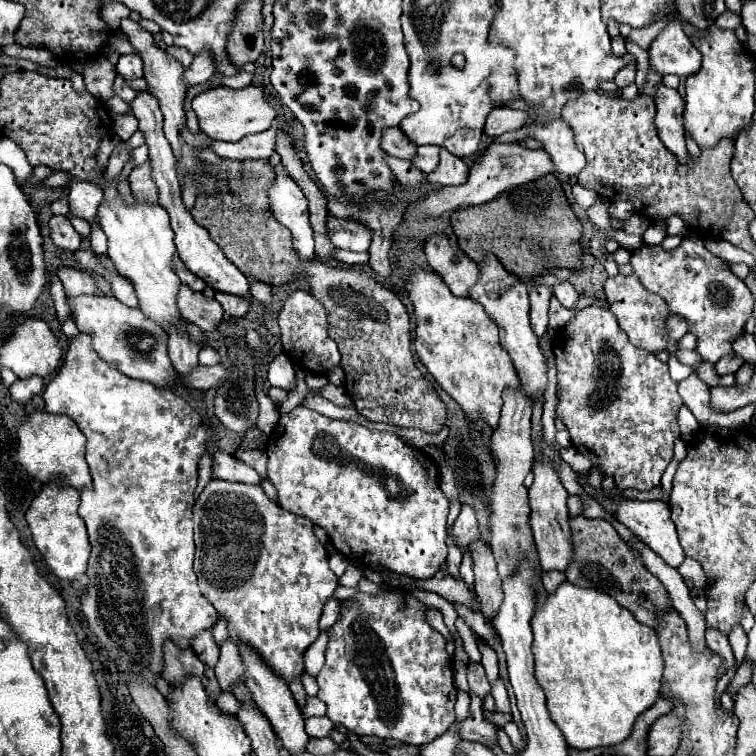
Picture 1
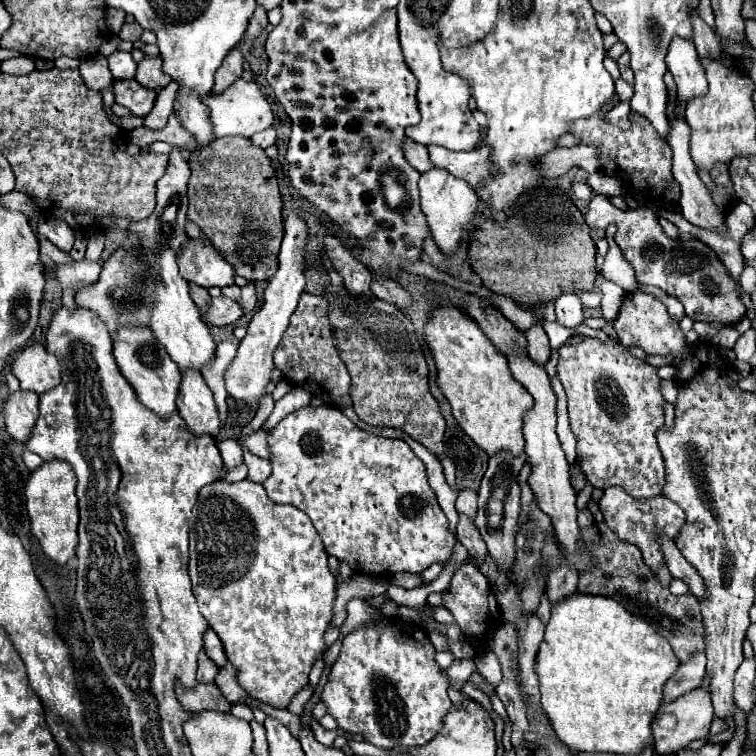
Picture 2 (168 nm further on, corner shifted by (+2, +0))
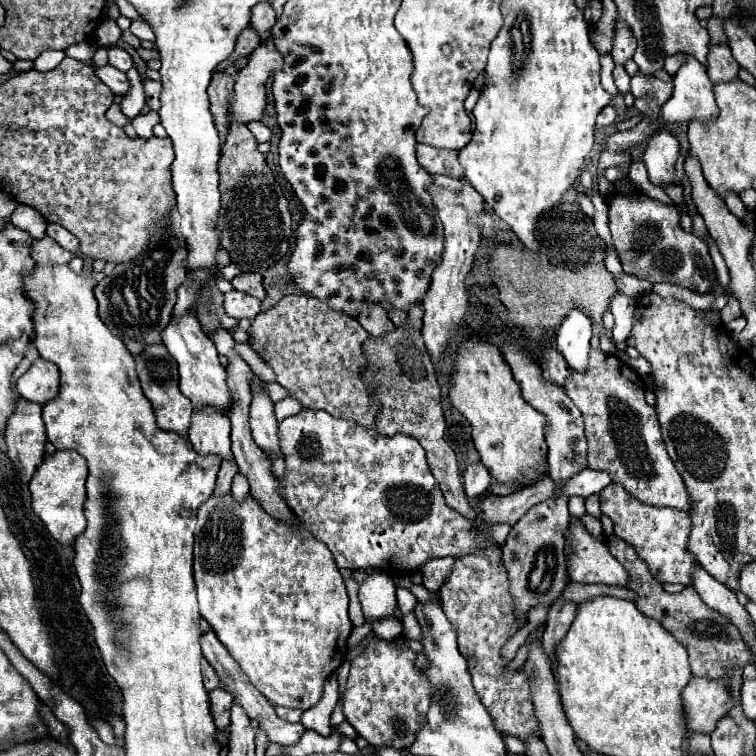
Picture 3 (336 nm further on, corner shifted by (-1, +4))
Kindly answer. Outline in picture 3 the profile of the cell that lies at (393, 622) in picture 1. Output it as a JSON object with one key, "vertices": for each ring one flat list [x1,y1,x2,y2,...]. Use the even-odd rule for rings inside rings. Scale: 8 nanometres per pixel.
{"vertices":[[375,640,369,642,363,654,351,662,343,712,345,720,371,746,407,750,423,726,423,714,427,712,429,702,431,688,427,678,419,672,419,668,415,668,415,652,403,650,395,642]]}

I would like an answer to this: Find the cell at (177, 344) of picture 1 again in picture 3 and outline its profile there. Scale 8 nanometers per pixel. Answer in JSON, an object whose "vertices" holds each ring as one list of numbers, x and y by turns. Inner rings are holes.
{"vertices":[[203,408,203,412,193,412,189,442,201,456,219,456,231,460,231,424,229,418,213,408]]}

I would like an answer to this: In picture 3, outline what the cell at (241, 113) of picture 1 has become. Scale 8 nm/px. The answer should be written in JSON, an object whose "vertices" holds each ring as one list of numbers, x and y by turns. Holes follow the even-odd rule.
{"vertices":[[269,38,267,44,261,44,251,52,247,66,237,74,235,90,231,96,231,122,253,122,261,120,261,114,267,104,265,82,279,68,279,50]]}

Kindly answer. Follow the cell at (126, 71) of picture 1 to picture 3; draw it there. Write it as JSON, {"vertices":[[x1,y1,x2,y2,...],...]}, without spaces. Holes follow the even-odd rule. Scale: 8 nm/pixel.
{"vertices":[[111,46,109,48,109,64,115,66,117,70,121,70,121,72,127,72,131,68,131,64,133,64,133,58,131,58,131,54,127,50,123,50,119,46]]}

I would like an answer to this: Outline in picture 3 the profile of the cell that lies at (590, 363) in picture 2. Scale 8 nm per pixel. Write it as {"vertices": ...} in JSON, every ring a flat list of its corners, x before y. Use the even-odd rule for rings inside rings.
{"vertices":[[591,350,589,354,589,372,587,374,579,374,573,372,571,382,565,386,567,396,575,402,575,406,581,410,583,414,583,422,585,422,585,436,589,442,589,468,593,470,605,470,613,476,613,482,623,484,637,500,645,502,645,504,653,504,653,506,671,506,677,510,691,510,691,498,687,494,687,488,677,472,677,468,673,466,671,458,667,456,663,438,661,438,661,430,659,430,659,422,655,416,655,408,649,406,645,402,645,386,643,380,639,378,639,374,635,370,631,372,621,372,621,360,615,356,609,356,601,350]]}

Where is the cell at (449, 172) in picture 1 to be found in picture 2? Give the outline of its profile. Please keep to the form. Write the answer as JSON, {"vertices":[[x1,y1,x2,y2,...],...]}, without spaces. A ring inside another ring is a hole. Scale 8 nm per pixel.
{"vertices":[[432,168,432,170,424,172,420,176,418,186,420,186,420,206,422,206,422,212,426,214,430,232,432,232,438,248,448,254,456,252,464,230,468,228,470,220,476,214,476,206,478,206,476,192,470,188,468,182,452,176,450,172,444,172,442,168]]}

